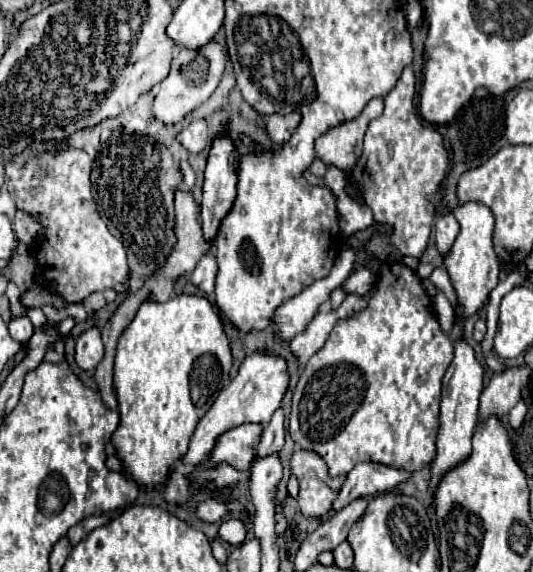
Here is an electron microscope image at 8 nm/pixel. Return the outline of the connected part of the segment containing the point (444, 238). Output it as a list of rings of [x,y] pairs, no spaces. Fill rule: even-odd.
[[[444,214],[438,222],[436,222],[436,246],[438,252],[448,252],[452,242],[456,240],[456,234],[460,232],[460,224],[456,222],[454,214]]]

